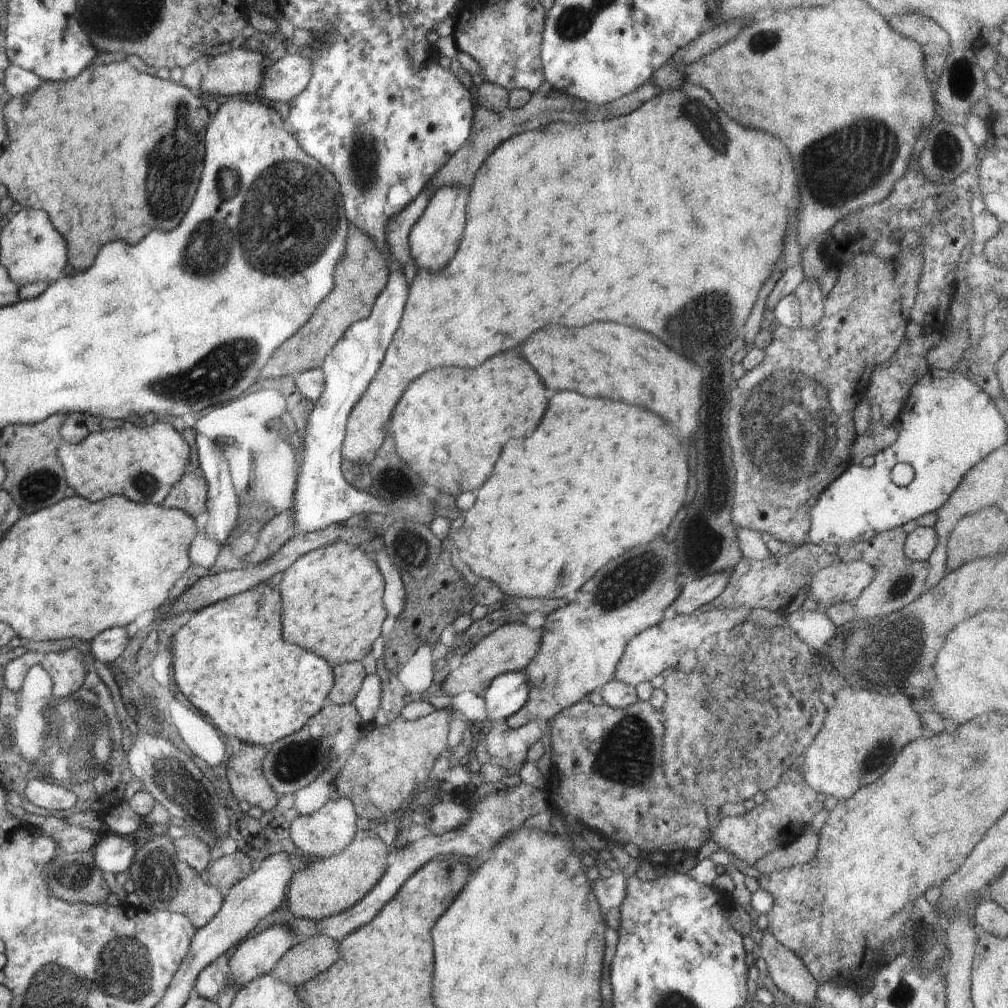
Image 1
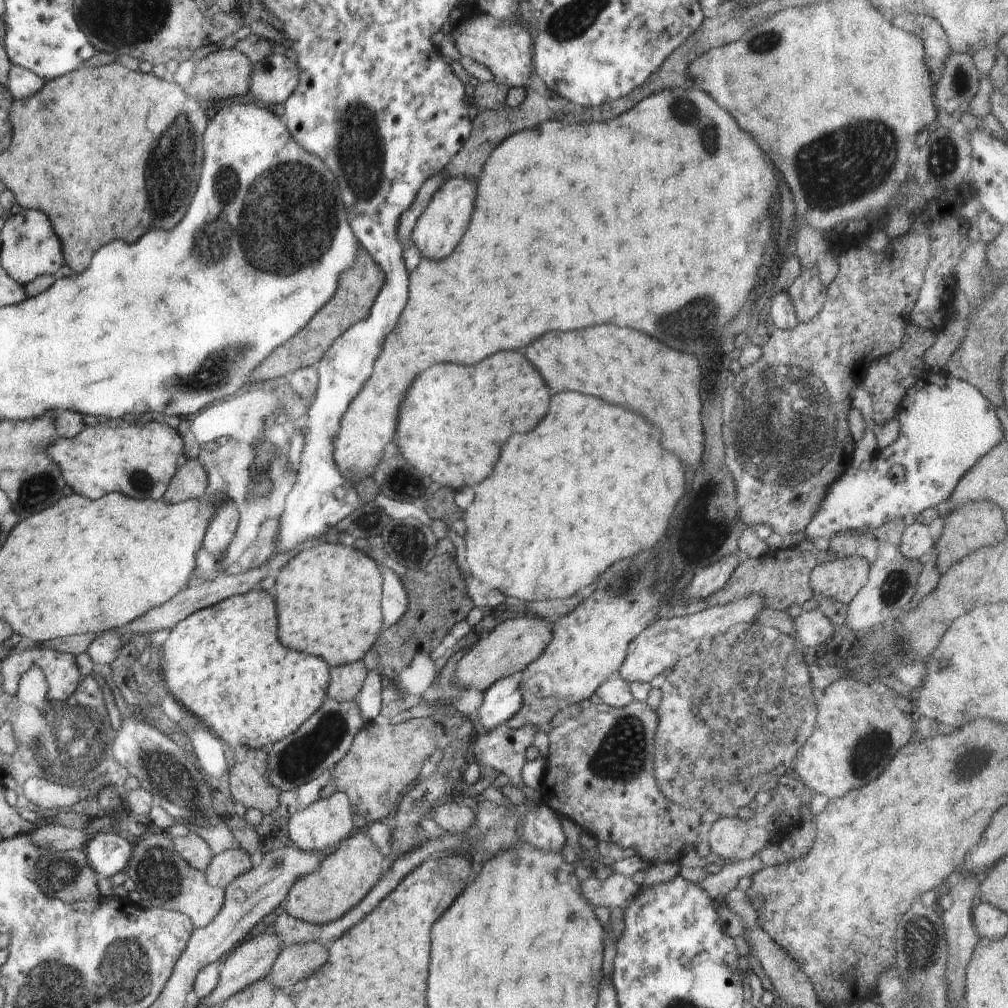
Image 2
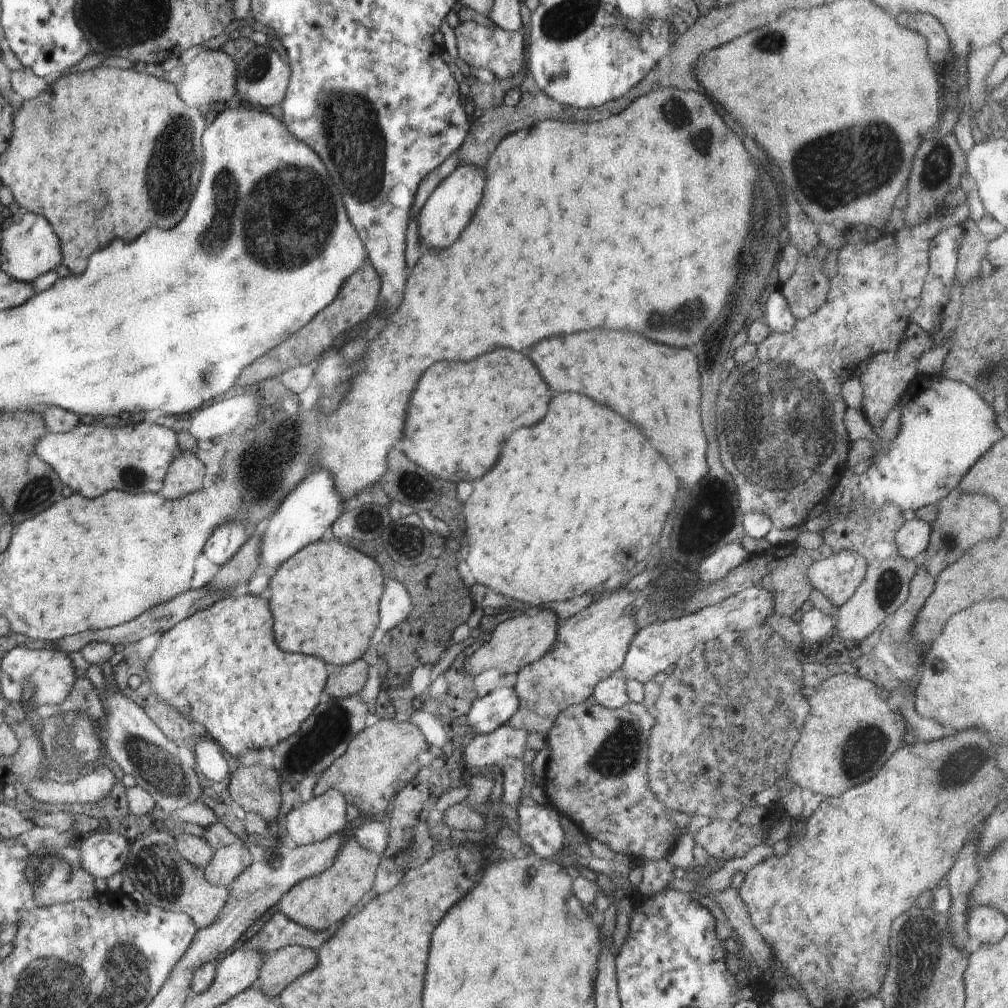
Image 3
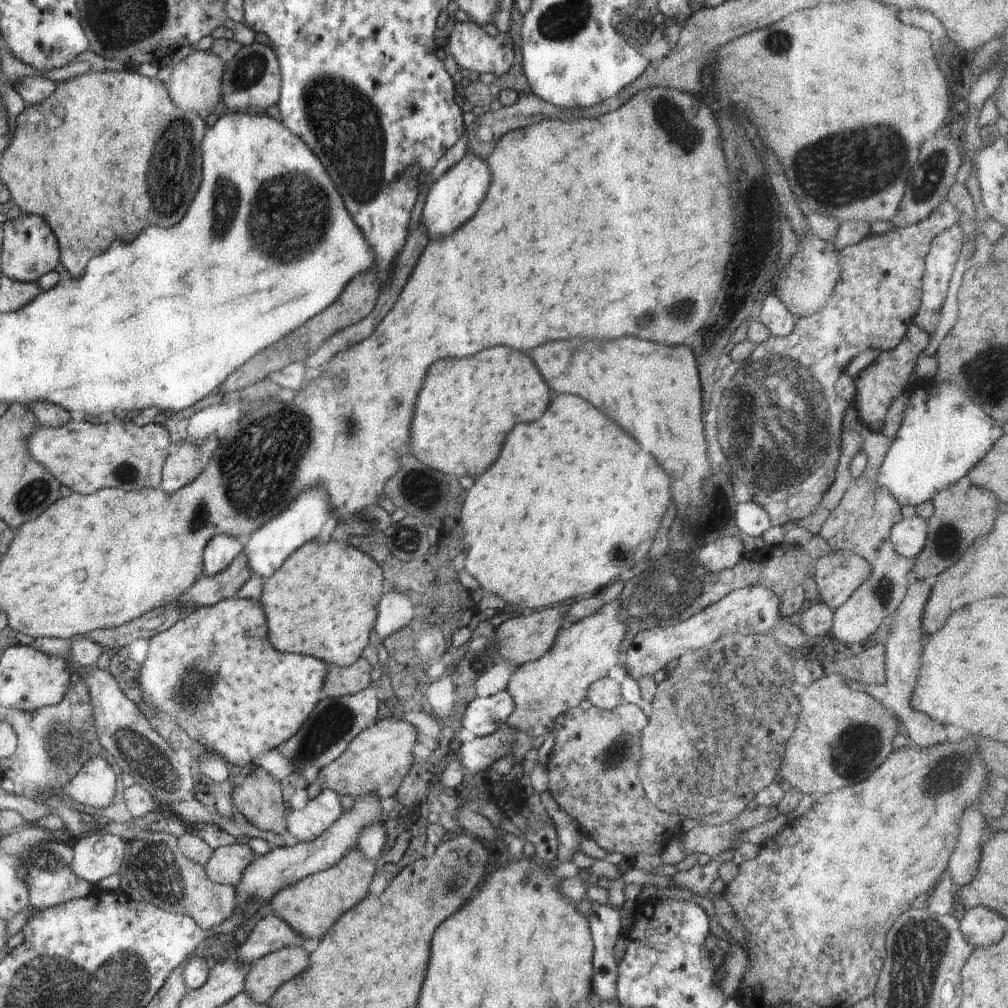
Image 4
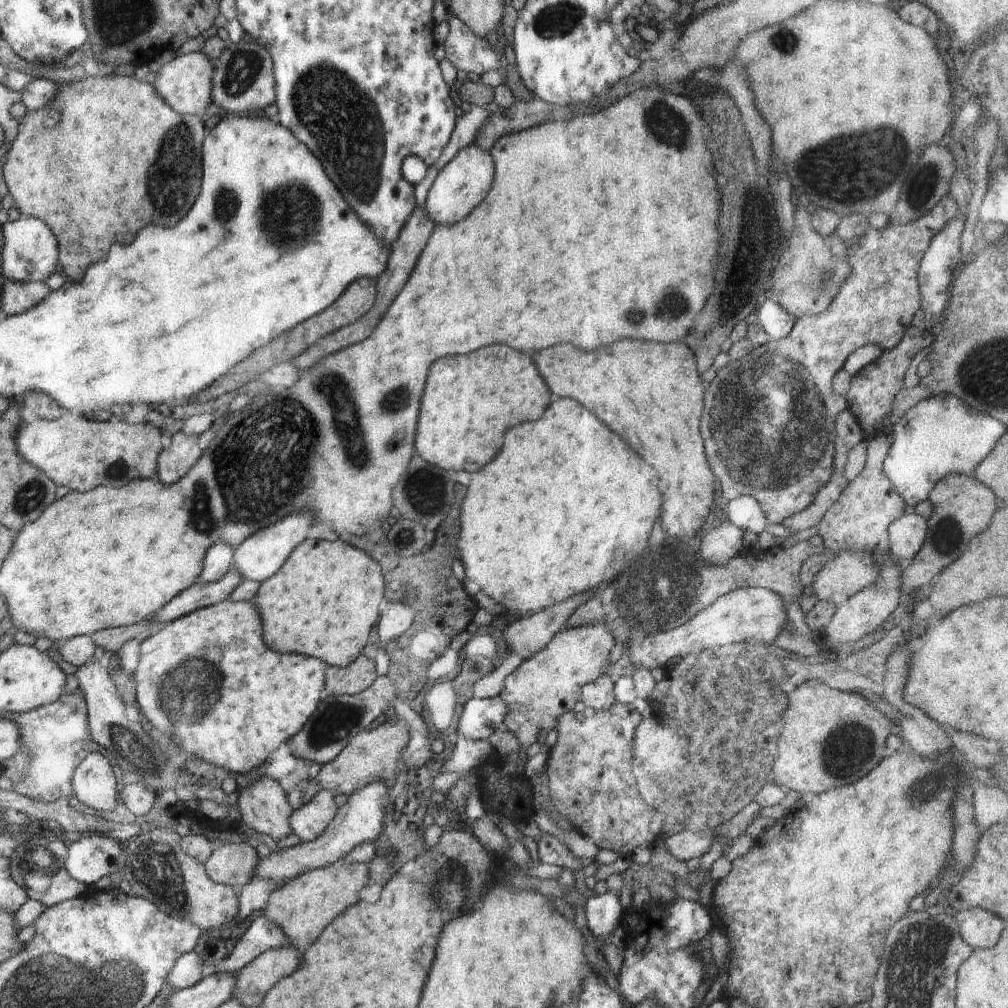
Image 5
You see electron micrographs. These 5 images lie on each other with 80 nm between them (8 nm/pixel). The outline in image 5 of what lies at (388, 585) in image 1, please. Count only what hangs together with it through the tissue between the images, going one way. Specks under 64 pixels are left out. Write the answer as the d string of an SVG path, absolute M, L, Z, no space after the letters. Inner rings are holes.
M385 601L381 609L380 620L373 632L381 645L404 635L415 621L416 613L407 602Z

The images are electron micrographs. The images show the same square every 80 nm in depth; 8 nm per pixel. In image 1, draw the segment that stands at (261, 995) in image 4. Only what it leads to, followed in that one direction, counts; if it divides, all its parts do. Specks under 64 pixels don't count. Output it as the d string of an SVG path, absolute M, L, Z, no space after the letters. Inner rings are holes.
M326 935L310 936L284 953L274 973L282 982L299 988L306 980L328 970L336 960L338 941Z

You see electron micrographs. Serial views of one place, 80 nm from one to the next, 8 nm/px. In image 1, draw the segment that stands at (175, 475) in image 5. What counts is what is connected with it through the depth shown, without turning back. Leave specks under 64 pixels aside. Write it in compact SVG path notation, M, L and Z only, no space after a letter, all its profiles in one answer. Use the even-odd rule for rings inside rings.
M187 473L176 484L174 492L168 496L170 500L164 500L164 509L176 508L186 510L195 519L198 515L206 512L207 480L203 476Z

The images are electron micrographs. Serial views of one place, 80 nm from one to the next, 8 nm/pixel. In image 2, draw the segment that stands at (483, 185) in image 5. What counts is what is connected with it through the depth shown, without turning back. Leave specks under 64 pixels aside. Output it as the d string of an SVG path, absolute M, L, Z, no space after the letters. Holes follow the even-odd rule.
M452 177L444 180L442 186L434 193L429 206L426 206L413 228L413 241L421 258L444 260L454 252L454 248L460 244L468 228L470 214L474 210L476 186L476 181L464 177Z

